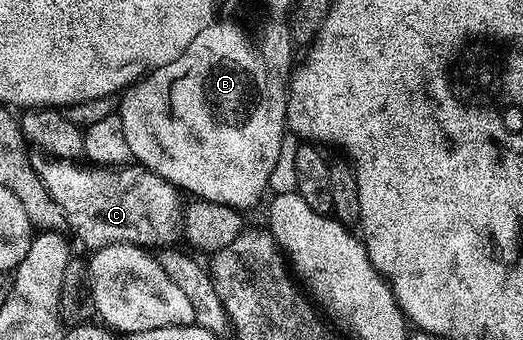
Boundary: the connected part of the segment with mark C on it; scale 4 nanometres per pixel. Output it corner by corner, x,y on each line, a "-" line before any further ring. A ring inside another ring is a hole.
51,156
41,159
35,163
38,176
64,213
67,227
72,228
88,252
119,242
131,242
145,248
159,247
171,243
168,241
175,234
177,237
182,226
181,195
175,186
153,170
146,170
139,164
87,170
74,160

